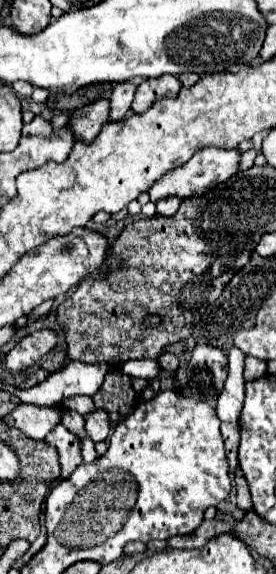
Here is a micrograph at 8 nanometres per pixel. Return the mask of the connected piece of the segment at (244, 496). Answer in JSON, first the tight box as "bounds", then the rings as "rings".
{"bounds":[235,466,252,512],"rings":[[[238,466],[235,472],[235,481],[238,482],[238,508],[244,512],[252,510],[252,500],[250,500],[250,492],[248,492],[248,484]]]}

